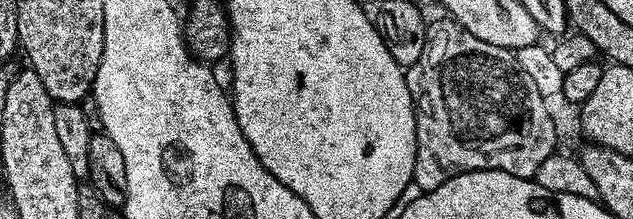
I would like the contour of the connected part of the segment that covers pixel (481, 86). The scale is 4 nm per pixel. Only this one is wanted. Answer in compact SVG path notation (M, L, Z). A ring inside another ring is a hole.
M443 16L440 22L432 21L427 27L427 39L421 56L413 65L406 67L407 87L411 93L411 99L415 105L415 131L417 132L417 156L415 157L414 185L420 191L426 192L433 188L441 188L445 180L449 180L458 174L473 172L474 170L500 170L509 172L513 176L534 179L537 168L541 168L541 160L545 160L551 154L556 153L555 146L555 122L547 111L548 99L537 92L536 85L518 66L516 55L505 48L497 48L497 44L485 44L485 40L477 40L473 32L469 32L464 26L459 26L450 17Z

